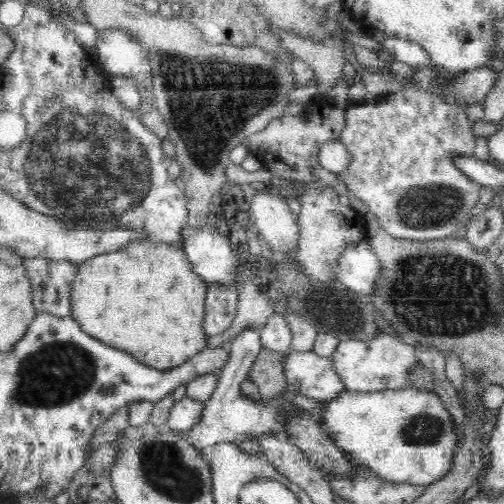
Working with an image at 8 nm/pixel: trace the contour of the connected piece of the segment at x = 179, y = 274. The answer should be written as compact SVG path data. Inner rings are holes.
M148 239L133 241L124 249L89 258L78 264L78 268L79 270L68 300L70 305L72 305L71 317L76 319L80 323L82 330L87 334L91 334L93 338L98 338L98 340L102 340L102 342L106 342L106 344L110 344L110 346L116 349L129 353L138 362L144 363L146 366L155 368L156 370L176 368L180 364L184 364L189 358L194 357L206 349L209 336L204 331L204 314L206 314L206 311L204 311L204 302L206 300L208 285L200 276L193 272L192 264L190 264L182 246L175 248L175 246L169 246L164 242L156 242Z

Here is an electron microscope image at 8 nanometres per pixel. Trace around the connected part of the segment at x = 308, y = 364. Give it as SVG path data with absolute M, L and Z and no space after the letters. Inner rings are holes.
M313 351L288 352L284 360L284 377L285 392L300 393L321 402L330 402L345 390L344 381L334 370L331 359Z

